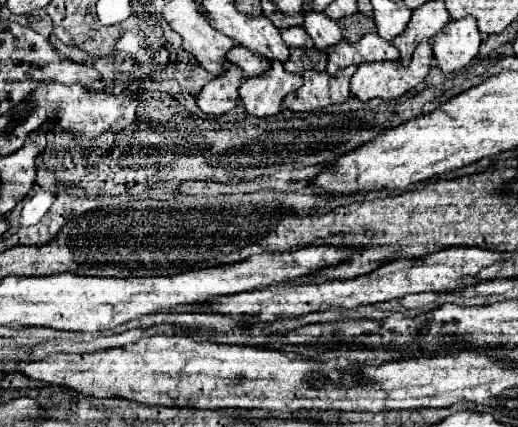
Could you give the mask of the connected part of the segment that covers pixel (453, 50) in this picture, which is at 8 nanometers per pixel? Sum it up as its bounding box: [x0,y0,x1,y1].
[433,16,481,72]

